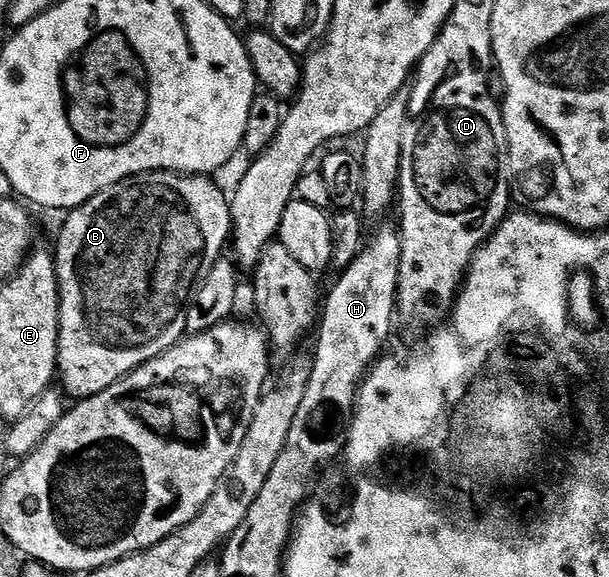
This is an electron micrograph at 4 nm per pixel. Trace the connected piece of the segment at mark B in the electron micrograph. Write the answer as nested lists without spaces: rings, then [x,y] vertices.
[[[160,171],[157,173],[138,173],[136,177],[109,187],[105,191],[93,195],[83,205],[79,205],[66,214],[67,222],[59,233],[59,246],[53,249],[55,270],[59,280],[59,363],[57,377],[75,399],[86,399],[105,391],[113,383],[117,383],[122,377],[132,373],[137,367],[141,367],[146,361],[151,361],[157,355],[161,355],[166,349],[172,349],[178,345],[187,333],[187,315],[184,310],[191,304],[195,296],[197,286],[201,278],[215,266],[220,256],[219,249],[228,248],[229,238],[233,233],[231,220],[231,207],[228,194],[223,194],[217,186],[211,182],[207,175],[194,173],[169,173]]]

